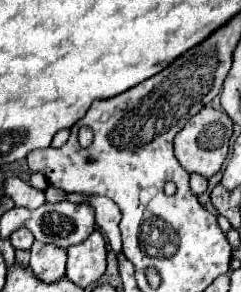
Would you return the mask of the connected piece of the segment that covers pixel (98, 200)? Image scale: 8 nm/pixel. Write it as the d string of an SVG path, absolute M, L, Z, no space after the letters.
M92 196L88 204L94 208L96 224L100 226L100 230L104 230L104 236L108 238L112 250L120 252L122 250L122 240L120 240L120 230L118 230L120 208L110 198L104 198L104 196Z

